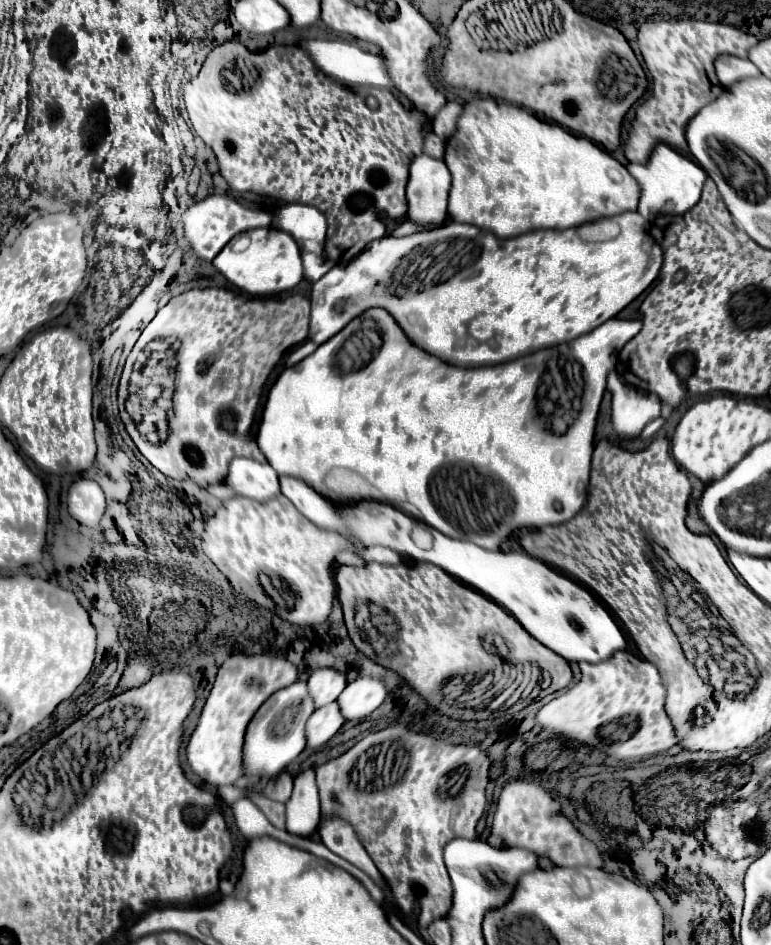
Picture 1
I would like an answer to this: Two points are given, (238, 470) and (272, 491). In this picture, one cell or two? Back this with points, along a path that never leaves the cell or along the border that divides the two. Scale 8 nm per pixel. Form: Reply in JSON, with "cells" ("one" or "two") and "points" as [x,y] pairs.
{"cells":"one","points":[[241,476],[258,489]]}

